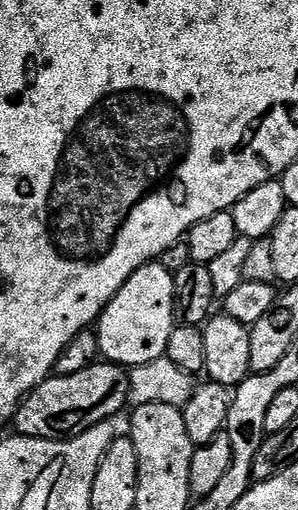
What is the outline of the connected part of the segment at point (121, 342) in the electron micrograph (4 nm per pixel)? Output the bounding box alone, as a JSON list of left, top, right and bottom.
[95,260,177,368]

